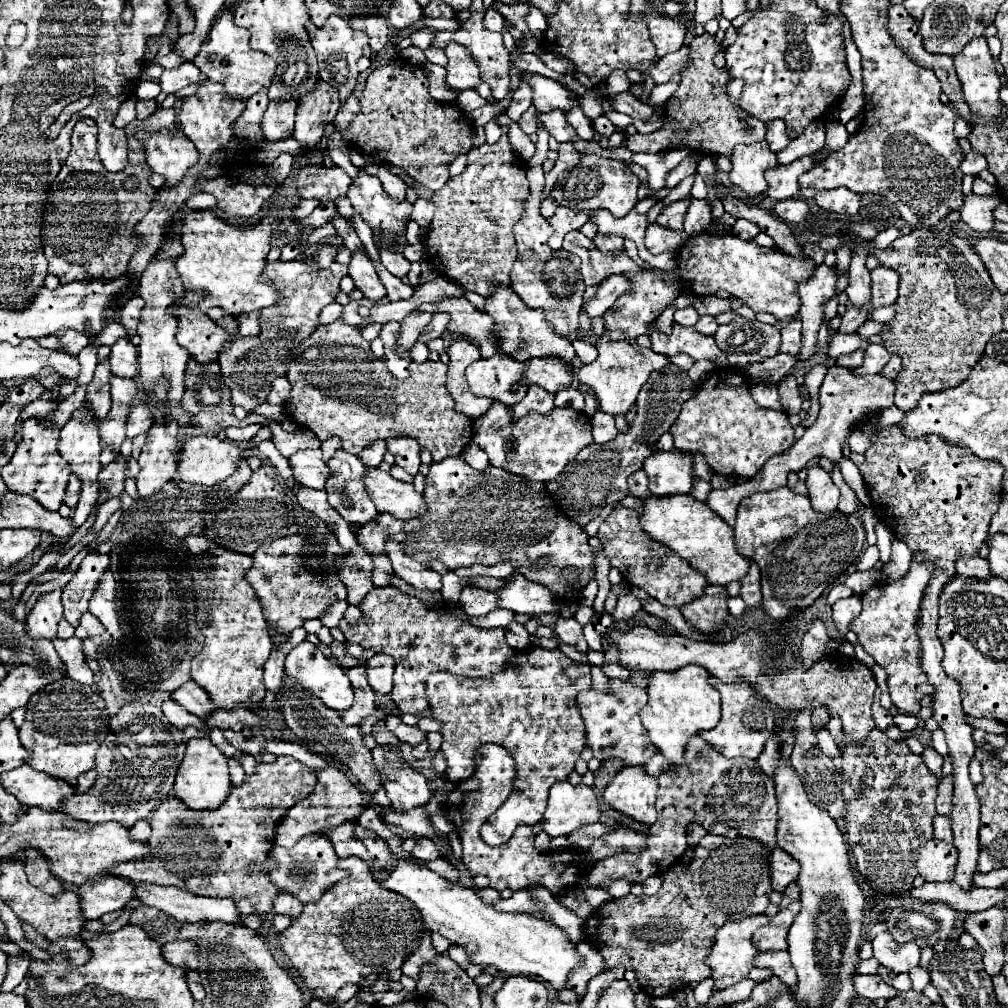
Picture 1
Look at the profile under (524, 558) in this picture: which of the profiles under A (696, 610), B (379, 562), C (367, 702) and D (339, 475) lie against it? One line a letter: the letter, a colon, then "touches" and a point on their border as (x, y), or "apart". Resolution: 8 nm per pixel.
A: apart
B: touches (378, 553)
C: apart
D: touches (370, 522)

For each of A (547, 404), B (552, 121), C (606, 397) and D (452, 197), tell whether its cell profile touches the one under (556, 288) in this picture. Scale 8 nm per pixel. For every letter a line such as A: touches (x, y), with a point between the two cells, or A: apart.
A: apart
B: touches (545, 129)
C: apart
D: touches (517, 222)

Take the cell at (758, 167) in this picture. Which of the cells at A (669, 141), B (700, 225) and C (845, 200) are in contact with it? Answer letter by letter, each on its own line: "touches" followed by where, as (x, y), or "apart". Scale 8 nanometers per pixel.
A: touches (744, 144)
B: apart
C: apart

